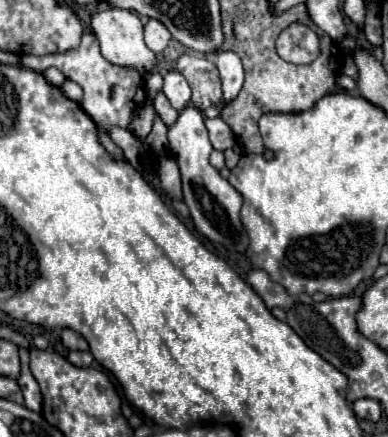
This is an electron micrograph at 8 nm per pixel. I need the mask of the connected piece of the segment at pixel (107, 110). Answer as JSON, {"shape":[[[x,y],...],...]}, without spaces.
{"shape":[[[86,32],[82,36],[80,46],[74,48],[74,50],[56,52],[56,54],[44,54],[44,56],[20,56],[20,64],[26,66],[26,68],[32,68],[36,72],[44,72],[46,68],[54,66],[68,80],[74,80],[76,84],[80,84],[82,90],[84,90],[84,98],[82,98],[84,112],[106,134],[114,126],[130,130],[130,122],[132,122],[134,110],[138,108],[138,102],[136,100],[146,100],[146,84],[144,84],[144,78],[138,72],[134,72],[134,70],[126,70],[126,68],[114,66],[108,60],[104,60],[102,54],[100,54],[98,40],[90,32]]]}

